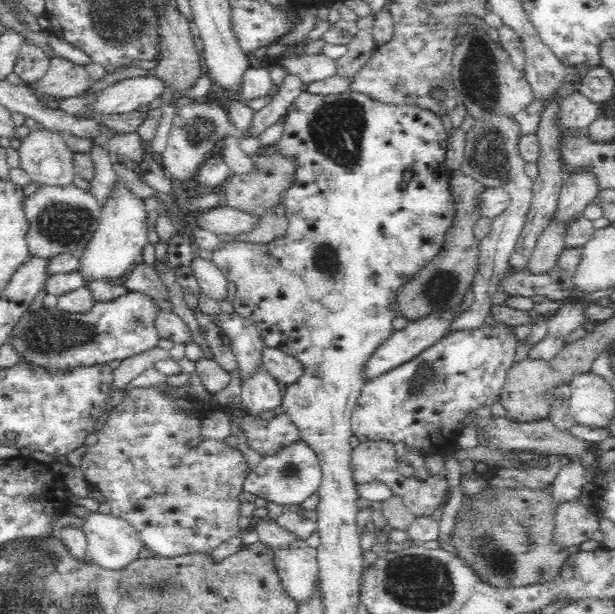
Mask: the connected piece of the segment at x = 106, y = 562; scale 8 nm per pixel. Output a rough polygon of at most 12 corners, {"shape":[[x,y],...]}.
{"shape":[[111,514],[81,515],[86,556],[121,569],[144,547],[129,522]]}

